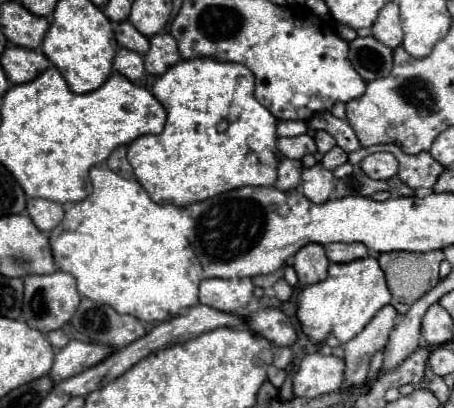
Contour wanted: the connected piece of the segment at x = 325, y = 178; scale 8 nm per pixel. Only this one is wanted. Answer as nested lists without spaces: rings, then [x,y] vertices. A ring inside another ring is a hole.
[[[321,163],[303,169],[303,185],[301,191],[309,201],[325,203],[335,189],[335,177]]]

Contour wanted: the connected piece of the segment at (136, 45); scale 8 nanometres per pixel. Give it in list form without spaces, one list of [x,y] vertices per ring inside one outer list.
[[[121,21],[121,23],[113,23],[113,31],[117,37],[117,43],[121,47],[127,47],[135,53],[145,53],[149,47],[149,39],[145,35],[141,35],[129,21]]]

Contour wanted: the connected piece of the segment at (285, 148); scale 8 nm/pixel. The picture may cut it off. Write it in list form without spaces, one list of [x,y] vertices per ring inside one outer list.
[[[297,135],[297,137],[279,137],[277,139],[277,149],[281,155],[289,159],[301,159],[307,153],[315,153],[315,141],[309,135]]]

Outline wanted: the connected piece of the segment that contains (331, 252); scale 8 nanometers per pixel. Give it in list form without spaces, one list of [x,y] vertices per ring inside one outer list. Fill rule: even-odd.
[[[329,243],[325,245],[327,257],[333,263],[349,263],[361,257],[372,256],[378,258],[379,254],[367,249],[363,243]]]

